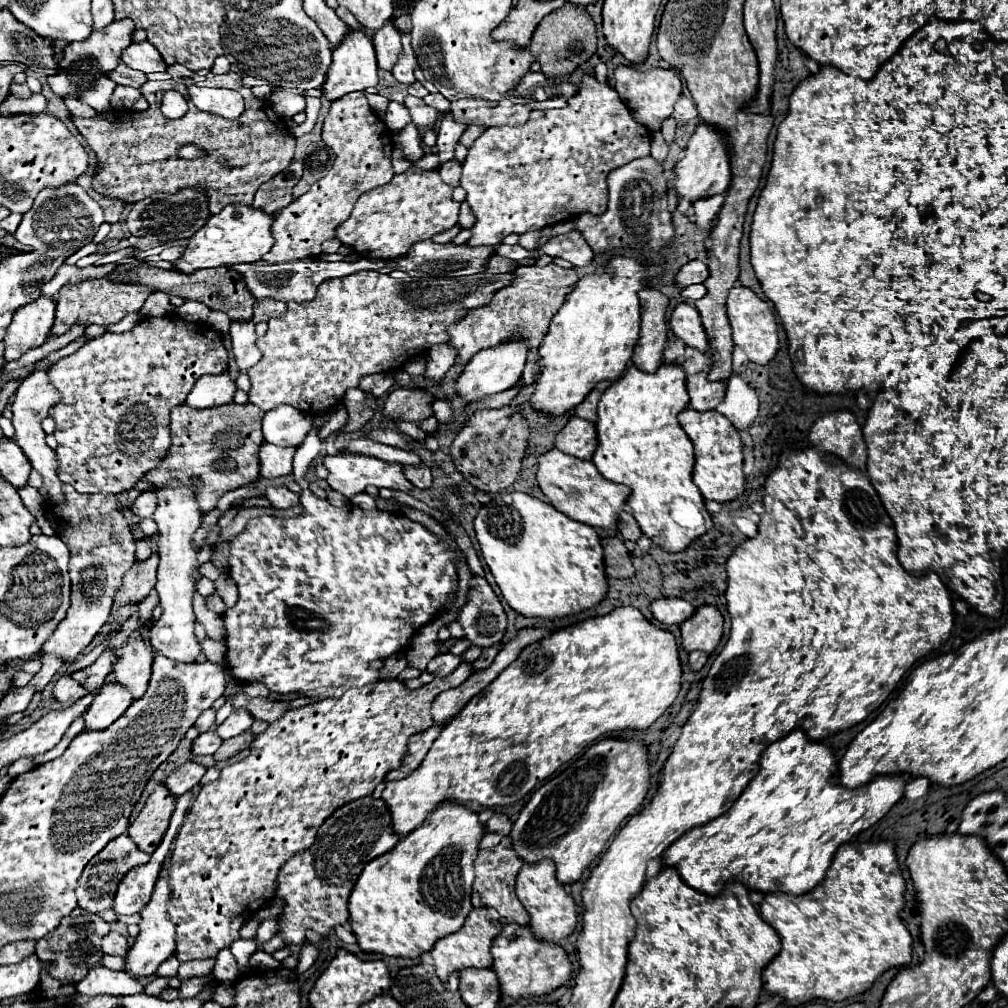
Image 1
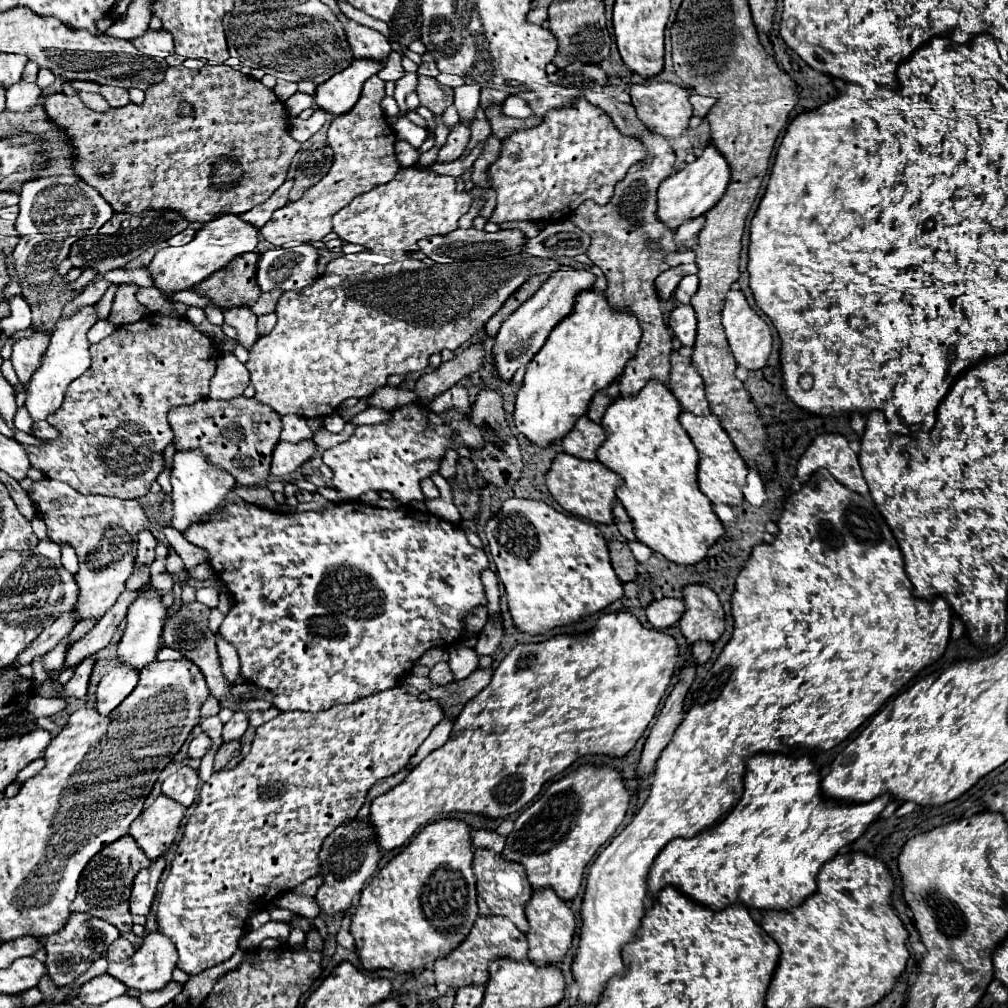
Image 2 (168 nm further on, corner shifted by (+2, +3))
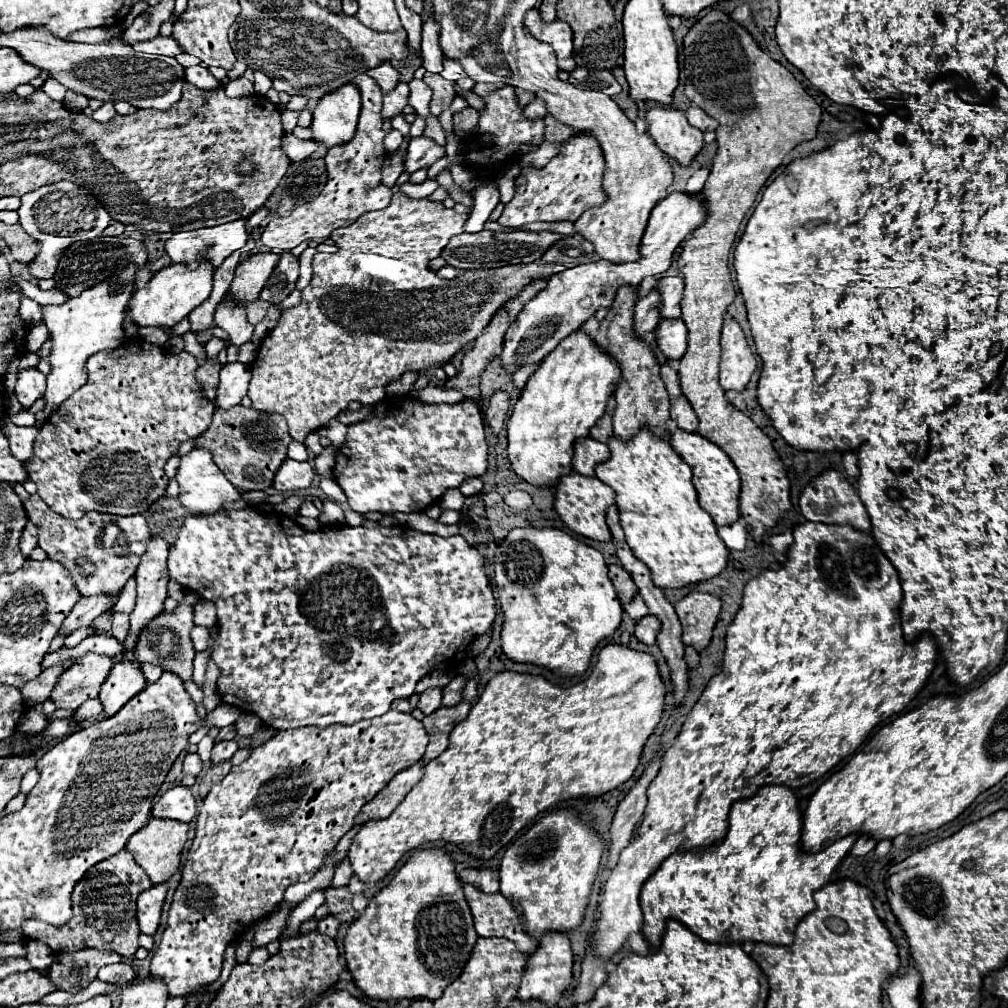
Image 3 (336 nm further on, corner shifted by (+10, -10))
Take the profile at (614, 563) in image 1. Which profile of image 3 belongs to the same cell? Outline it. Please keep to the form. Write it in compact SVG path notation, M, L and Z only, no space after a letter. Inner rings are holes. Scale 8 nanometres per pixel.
M609 565L609 579L613 581L613 585L617 589L617 597L619 597L621 605L627 605L637 595L637 587L635 587L631 575L623 567Z

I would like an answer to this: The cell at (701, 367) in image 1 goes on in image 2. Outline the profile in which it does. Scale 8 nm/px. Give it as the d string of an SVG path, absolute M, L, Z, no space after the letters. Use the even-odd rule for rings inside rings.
M679 352L671 354L671 374L669 374L669 388L673 390L675 398L681 402L683 410L689 410L697 416L709 412L709 402L705 396L705 384L695 370L689 356Z

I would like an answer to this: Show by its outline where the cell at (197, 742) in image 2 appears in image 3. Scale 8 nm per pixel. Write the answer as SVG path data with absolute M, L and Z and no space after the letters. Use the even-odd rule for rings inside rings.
M187 753L185 761L183 761L183 773L197 777L201 773L201 769L203 769L203 763L201 763L199 755L197 753Z

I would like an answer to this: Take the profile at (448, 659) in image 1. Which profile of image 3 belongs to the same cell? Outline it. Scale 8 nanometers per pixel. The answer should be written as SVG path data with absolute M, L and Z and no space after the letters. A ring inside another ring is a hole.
M431 687L431 689L427 689L427 691L421 693L417 709L421 709L425 715L431 715L439 707L441 707L441 689L439 687Z

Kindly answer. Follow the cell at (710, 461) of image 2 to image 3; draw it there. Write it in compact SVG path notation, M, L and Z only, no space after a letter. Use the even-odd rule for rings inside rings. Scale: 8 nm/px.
M677 429L671 435L671 447L693 471L693 485L699 495L699 505L713 517L713 521L719 527L733 525L739 519L739 491L741 491L739 473L733 461L725 455L725 451L721 451L715 443L703 439L699 433L687 433Z

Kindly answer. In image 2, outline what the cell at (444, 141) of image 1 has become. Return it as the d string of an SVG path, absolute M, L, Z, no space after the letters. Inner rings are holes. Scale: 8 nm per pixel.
M471 84L471 86L459 86L455 90L455 96L453 96L453 106L457 108L457 114L459 114L459 122L463 126L471 126L473 120L475 120L475 112L477 112L477 106L479 106L479 86L477 84Z

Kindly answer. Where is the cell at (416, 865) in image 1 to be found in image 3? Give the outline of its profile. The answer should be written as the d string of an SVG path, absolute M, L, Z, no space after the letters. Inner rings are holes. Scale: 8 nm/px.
M419 849L415 851L409 861L397 871L397 875L389 881L387 887L383 887L367 905L365 913L359 915L359 919L355 923L351 923L349 931L347 931L347 937L343 941L345 945L345 961L347 961L347 969L351 971L353 979L355 979L355 985L371 999L379 999L379 1001L401 1001L401 999L429 999L429 1001L435 1001L443 995L443 989L447 985L451 985L451 981L455 981L455 977L459 977L459 973L463 973L463 965L467 965L469 957L471 957L471 949L475 947L475 941L477 941L477 933L473 929L473 917L471 917L471 911L469 911L469 905L463 897L463 885L455 873L455 863L451 859L451 855L445 851L445 849Z

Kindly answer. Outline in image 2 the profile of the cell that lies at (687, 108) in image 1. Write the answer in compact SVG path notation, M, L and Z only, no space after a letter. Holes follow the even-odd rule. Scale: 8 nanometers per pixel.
M691 94L691 106L693 106L693 114L703 118L707 114L707 110L715 104L713 98L705 98L705 96L699 96L699 94Z

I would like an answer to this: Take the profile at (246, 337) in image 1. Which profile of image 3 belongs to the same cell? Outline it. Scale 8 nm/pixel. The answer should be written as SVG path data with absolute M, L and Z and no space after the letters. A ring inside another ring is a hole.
M225 297L215 311L215 323L217 327L225 329L229 333L229 341L233 345L243 345L253 335L253 325L247 321L245 307L241 303L235 303L231 297Z

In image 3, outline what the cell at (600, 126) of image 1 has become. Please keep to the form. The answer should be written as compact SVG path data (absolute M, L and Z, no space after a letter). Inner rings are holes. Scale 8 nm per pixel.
M589 133L567 139L561 147L561 153L553 157L547 163L547 167L543 169L527 167L521 171L521 175L515 181L515 197L511 199L511 203L505 205L505 211L499 217L499 225L519 227L533 221L575 223L575 219L579 219L583 211L605 203L607 195L601 185L603 171L605 171L605 159L601 147Z

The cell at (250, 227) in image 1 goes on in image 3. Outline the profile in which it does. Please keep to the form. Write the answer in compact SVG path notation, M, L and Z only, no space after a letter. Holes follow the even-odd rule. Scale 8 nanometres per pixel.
M201 261L201 265L191 271L187 265L171 265L161 269L153 275L153 279L135 291L135 295L129 299L127 305L127 317L137 327L161 327L161 329L173 329L181 319L185 319L197 305L201 305L213 287L213 269L207 261Z

